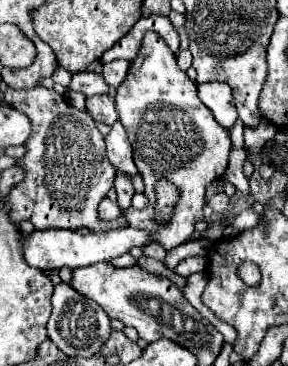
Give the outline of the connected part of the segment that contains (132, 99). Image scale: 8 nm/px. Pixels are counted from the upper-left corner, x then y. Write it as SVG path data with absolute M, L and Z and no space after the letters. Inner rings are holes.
M149 31L145 35L141 51L131 61L129 75L115 91L115 101L119 121L123 123L133 145L135 165L145 181L145 197L149 199L149 205L145 209L129 209L125 213L125 219L129 227L149 231L149 235L153 235L153 241L169 251L185 243L195 229L195 221L203 219L205 189L213 181L223 177L229 165L229 131L221 127L213 119L213 115L209 115L209 109L197 97L195 83L187 77L185 71L179 69L175 55L169 51L167 43L159 39L155 31ZM159 179L169 179L179 189L183 189L183 197L179 199L175 215L167 229L159 229L153 221L153 185Z

